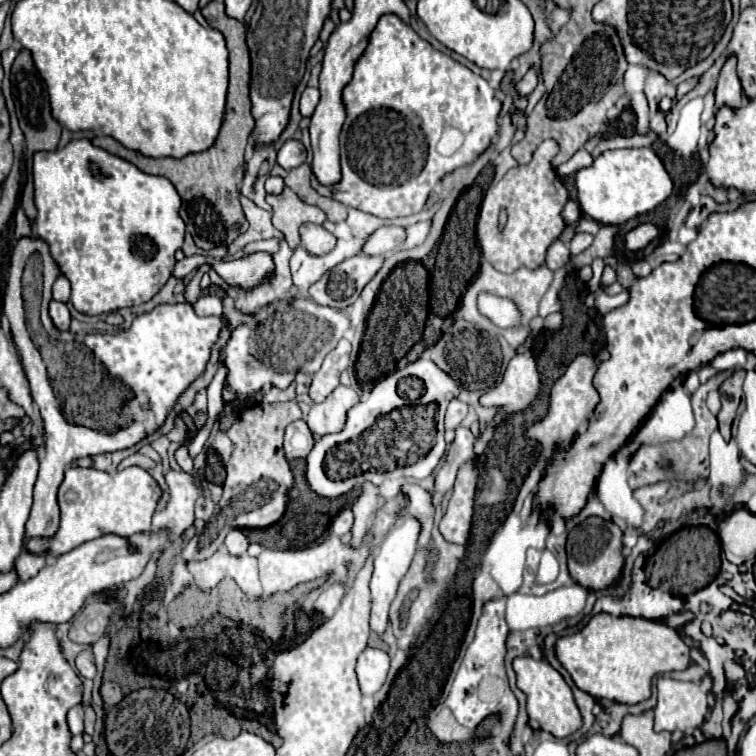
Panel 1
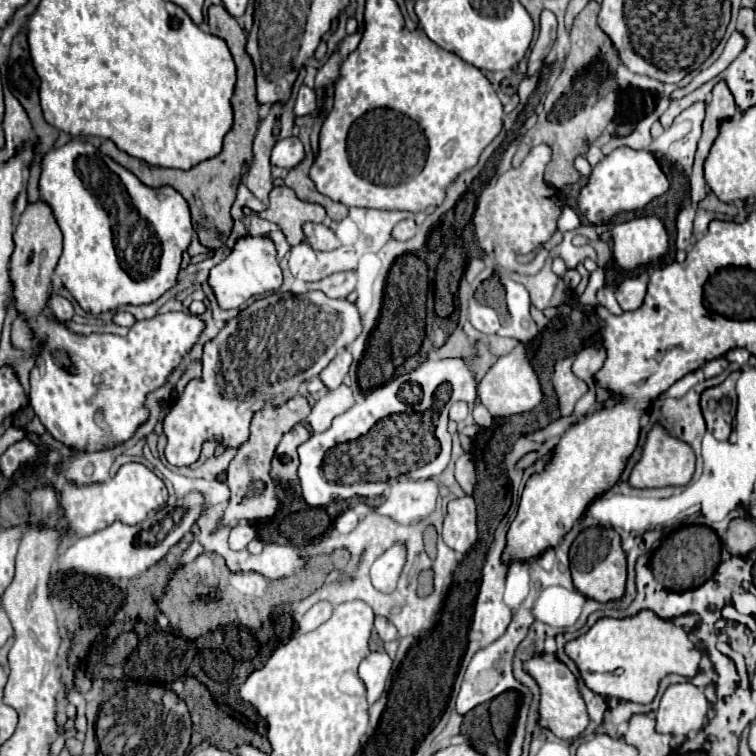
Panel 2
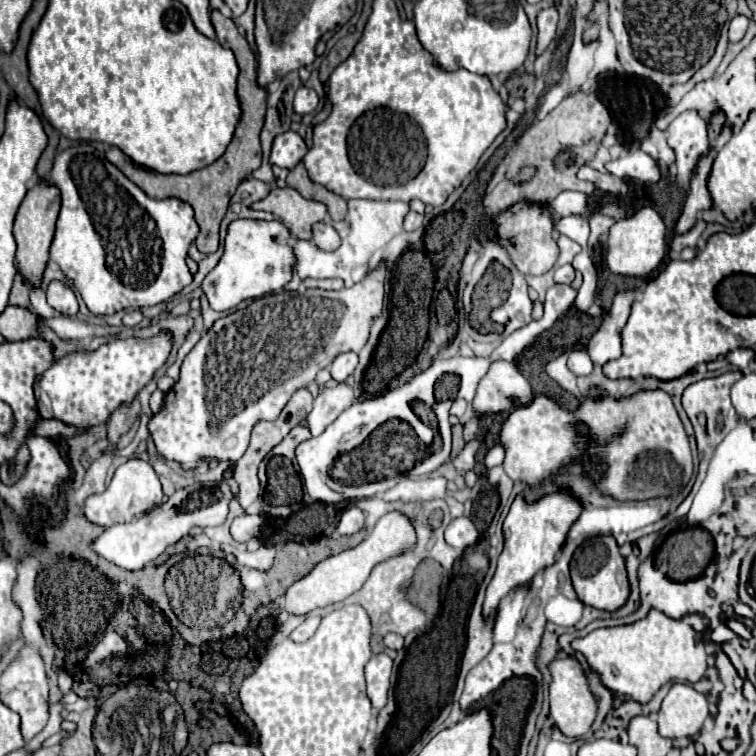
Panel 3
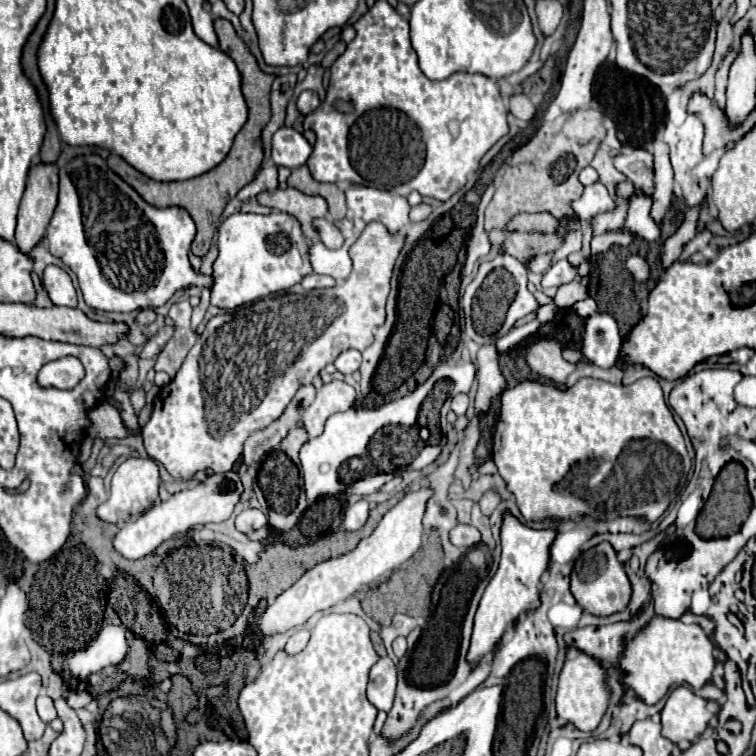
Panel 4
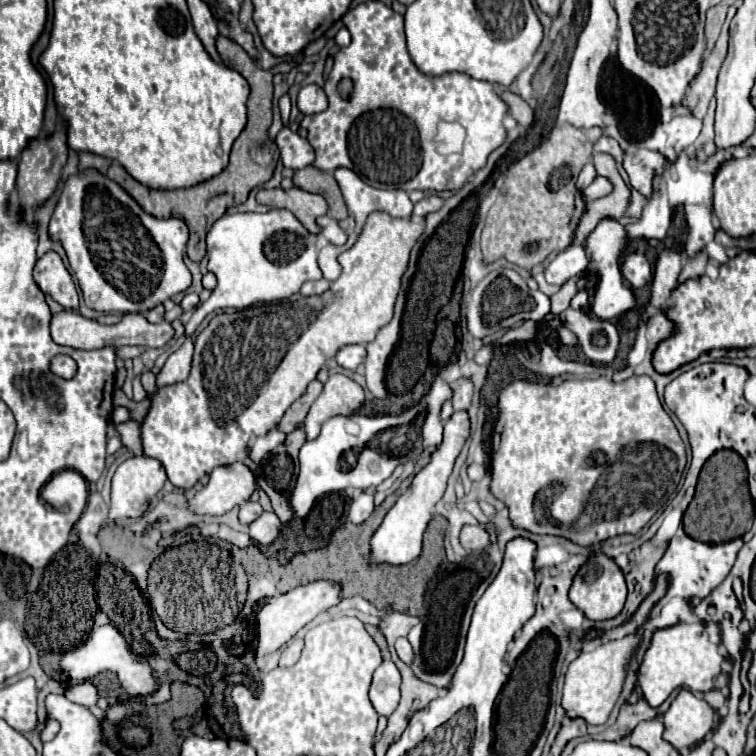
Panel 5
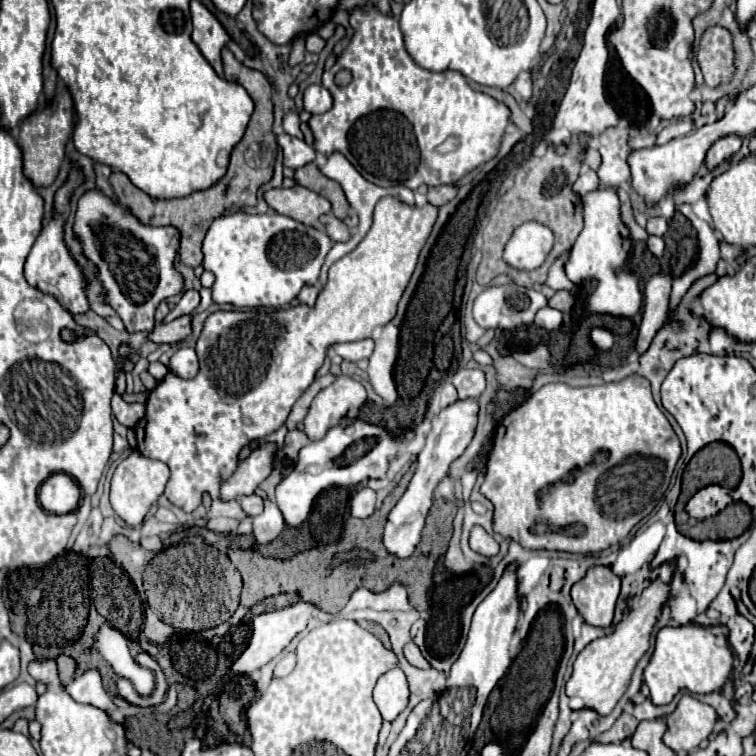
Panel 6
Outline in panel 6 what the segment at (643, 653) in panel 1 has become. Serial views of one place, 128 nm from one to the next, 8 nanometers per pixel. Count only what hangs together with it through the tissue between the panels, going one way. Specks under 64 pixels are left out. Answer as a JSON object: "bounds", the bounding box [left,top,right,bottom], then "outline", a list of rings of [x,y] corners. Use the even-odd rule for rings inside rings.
{"bounds":[644,624,734,704],"outline":[[[688,624],[678,628],[660,628],[656,646],[644,668],[644,684],[650,688],[654,704],[668,704],[680,690],[692,694],[718,692],[732,672],[734,656],[728,643],[729,629],[725,626],[700,626]]]}

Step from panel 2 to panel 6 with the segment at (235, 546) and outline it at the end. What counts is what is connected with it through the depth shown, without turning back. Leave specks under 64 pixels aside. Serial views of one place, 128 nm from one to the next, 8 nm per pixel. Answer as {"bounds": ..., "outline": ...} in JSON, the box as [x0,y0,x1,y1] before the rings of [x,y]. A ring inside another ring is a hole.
{"bounds":[240,494,264,518],"outline":[[[252,494],[252,496],[240,498],[240,506],[242,506],[242,510],[244,510],[250,518],[254,518],[254,516],[262,514],[262,510],[264,510],[264,500],[262,500],[260,496]]]}

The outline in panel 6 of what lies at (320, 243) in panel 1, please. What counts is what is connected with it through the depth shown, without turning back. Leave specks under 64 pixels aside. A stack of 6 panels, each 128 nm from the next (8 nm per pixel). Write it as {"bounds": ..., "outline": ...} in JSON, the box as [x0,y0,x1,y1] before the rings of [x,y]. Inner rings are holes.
{"bounds":[320,212,350,242],"outline":[[[332,212],[320,216],[320,222],[326,226],[326,234],[334,240],[334,242],[346,242],[350,238],[350,232],[348,232],[348,226],[338,220]]]}

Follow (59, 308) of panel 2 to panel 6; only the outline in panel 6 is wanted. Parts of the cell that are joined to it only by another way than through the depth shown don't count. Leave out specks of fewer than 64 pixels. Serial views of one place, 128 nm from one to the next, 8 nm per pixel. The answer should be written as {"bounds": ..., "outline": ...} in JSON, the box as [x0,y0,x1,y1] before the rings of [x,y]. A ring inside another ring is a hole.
{"bounds":[26,168,88,314],"outline":[[[72,168],[68,182],[56,192],[56,212],[52,216],[50,222],[46,222],[42,226],[42,232],[36,240],[36,244],[30,250],[30,256],[26,260],[26,280],[30,286],[42,290],[44,294],[54,296],[60,306],[64,310],[68,310],[70,314],[82,314],[88,310],[88,300],[84,296],[84,278],[82,272],[78,268],[78,264],[70,258],[66,246],[64,246],[64,238],[62,238],[62,226],[68,214],[68,200],[70,200],[70,192],[74,186],[78,186],[82,182],[82,172],[78,168]]]}

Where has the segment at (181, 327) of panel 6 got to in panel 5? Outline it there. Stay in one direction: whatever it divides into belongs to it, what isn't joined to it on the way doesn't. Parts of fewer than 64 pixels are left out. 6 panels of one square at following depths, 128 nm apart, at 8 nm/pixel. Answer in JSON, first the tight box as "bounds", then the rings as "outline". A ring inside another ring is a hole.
{"bounds":[50,310,174,350],"outline":[[[62,310],[62,312],[54,314],[50,320],[50,336],[56,344],[72,346],[72,348],[80,348],[80,350],[94,350],[94,348],[104,348],[104,346],[118,348],[124,344],[132,344],[132,346],[140,344],[140,346],[156,346],[158,348],[158,346],[164,346],[174,336],[174,330],[166,320],[158,322],[158,324],[150,324],[140,314],[124,314],[124,318],[120,322],[106,326],[106,324],[98,324],[96,320],[84,318],[78,312]]]}

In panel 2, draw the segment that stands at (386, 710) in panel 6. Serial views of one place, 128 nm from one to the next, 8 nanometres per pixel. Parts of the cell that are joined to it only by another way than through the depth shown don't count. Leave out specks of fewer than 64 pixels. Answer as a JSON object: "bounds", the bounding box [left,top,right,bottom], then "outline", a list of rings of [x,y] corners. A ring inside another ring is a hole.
{"bounds":[358,652,392,704],"outline":[[[370,652],[362,660],[358,674],[360,674],[362,682],[366,684],[368,704],[374,704],[380,698],[380,694],[384,692],[384,684],[386,684],[390,668],[392,668],[392,660],[386,652]]]}

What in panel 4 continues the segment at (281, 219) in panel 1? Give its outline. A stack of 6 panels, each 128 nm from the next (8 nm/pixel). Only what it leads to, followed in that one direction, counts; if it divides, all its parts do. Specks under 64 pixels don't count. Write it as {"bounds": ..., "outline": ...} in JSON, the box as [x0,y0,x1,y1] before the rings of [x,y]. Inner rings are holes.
{"bounds":[258,188,328,240],"outline":[[[286,188],[286,190],[276,190],[276,192],[262,192],[258,196],[258,202],[262,206],[292,214],[300,226],[302,232],[308,240],[316,240],[316,230],[312,226],[314,218],[320,218],[328,212],[328,204],[322,196],[306,196],[296,188]]]}

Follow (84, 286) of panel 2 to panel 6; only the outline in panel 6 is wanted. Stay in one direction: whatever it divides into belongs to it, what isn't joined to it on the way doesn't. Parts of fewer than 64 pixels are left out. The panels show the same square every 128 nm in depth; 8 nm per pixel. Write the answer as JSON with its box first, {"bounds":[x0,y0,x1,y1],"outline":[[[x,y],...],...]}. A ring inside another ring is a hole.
{"bounds":[72,188,184,330],"outline":[[[98,188],[86,190],[80,196],[72,230],[82,242],[82,254],[96,266],[104,302],[118,312],[126,330],[152,330],[156,306],[162,300],[184,292],[184,278],[174,268],[174,258],[180,248],[180,232],[174,226],[142,224],[132,212],[128,212],[128,208],[112,202],[112,198]]]}

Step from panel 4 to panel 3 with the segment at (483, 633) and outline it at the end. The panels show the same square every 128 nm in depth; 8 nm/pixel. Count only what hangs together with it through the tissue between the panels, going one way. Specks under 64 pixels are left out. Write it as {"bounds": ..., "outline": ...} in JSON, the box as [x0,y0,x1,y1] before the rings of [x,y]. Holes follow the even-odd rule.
{"bounds":[484,488,582,614],"outline":[[[568,488],[544,494],[542,498],[528,502],[524,496],[518,496],[504,520],[504,550],[498,558],[498,566],[494,572],[492,582],[486,590],[486,602],[484,602],[484,614],[492,614],[498,610],[500,600],[512,590],[518,588],[534,578],[534,574],[546,566],[550,566],[556,558],[556,552],[564,544],[570,526],[576,522],[576,518],[582,512],[582,504],[578,498],[572,496]]]}

